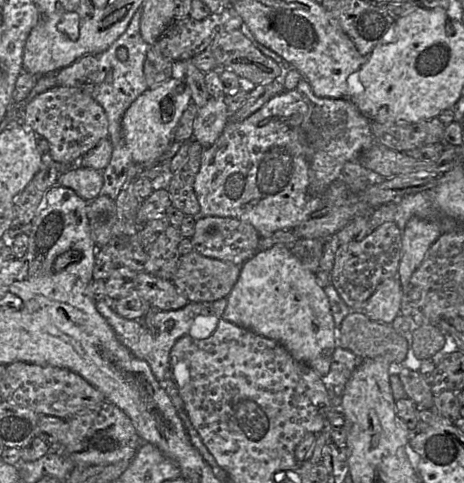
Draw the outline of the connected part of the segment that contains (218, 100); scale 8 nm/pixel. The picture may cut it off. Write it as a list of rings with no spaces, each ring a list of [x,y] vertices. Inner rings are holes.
[[[224,96],[211,97],[199,108],[194,121],[193,139],[204,148],[212,146],[222,134],[229,121]]]

